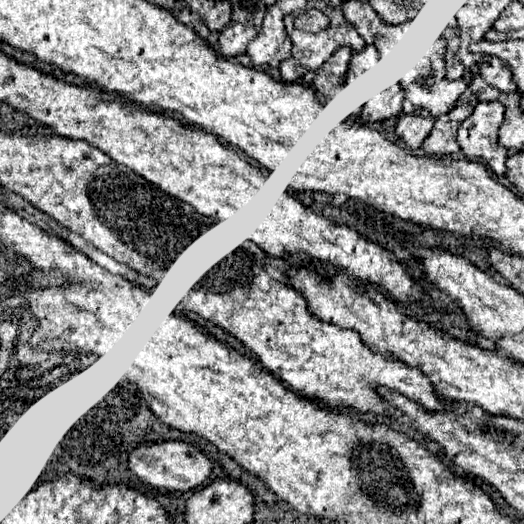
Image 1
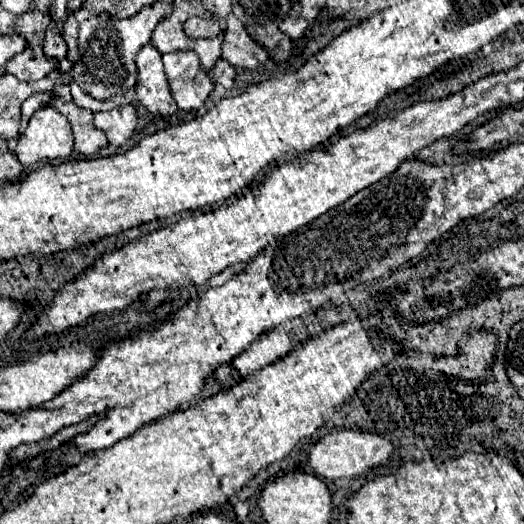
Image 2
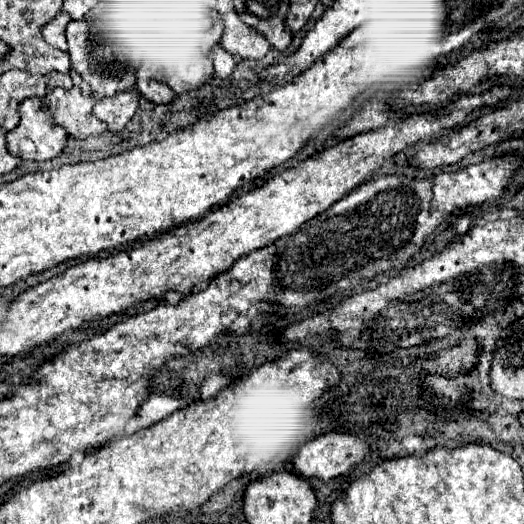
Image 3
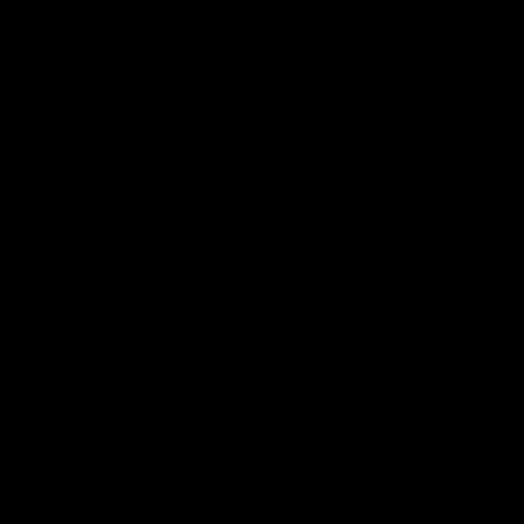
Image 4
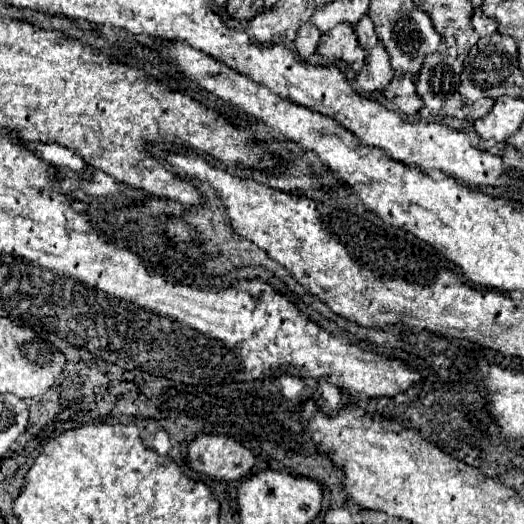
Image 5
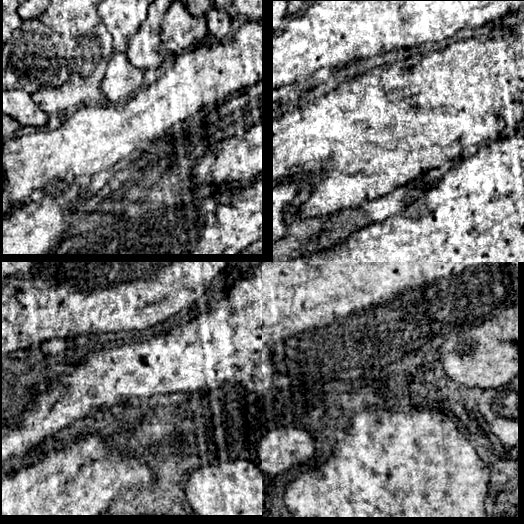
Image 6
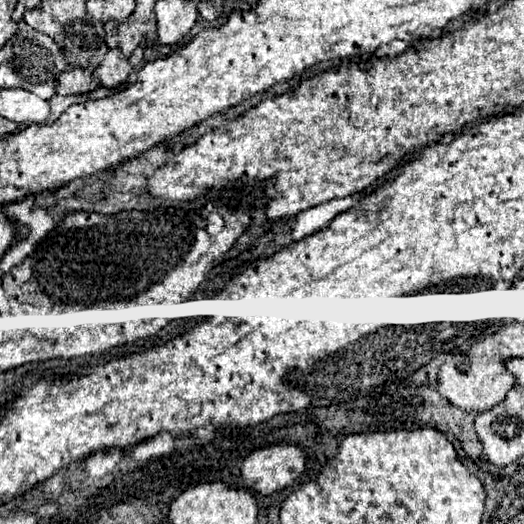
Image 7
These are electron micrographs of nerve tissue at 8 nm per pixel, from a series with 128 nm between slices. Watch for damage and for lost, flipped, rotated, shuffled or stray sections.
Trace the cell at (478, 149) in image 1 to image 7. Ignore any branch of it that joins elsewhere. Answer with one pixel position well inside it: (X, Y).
(17, 105)

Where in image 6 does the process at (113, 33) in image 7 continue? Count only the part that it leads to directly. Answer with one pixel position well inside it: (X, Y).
(146, 50)

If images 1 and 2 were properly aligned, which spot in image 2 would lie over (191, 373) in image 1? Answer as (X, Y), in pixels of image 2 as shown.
(342, 363)

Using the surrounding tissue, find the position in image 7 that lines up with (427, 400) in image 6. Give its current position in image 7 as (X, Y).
(434, 424)

